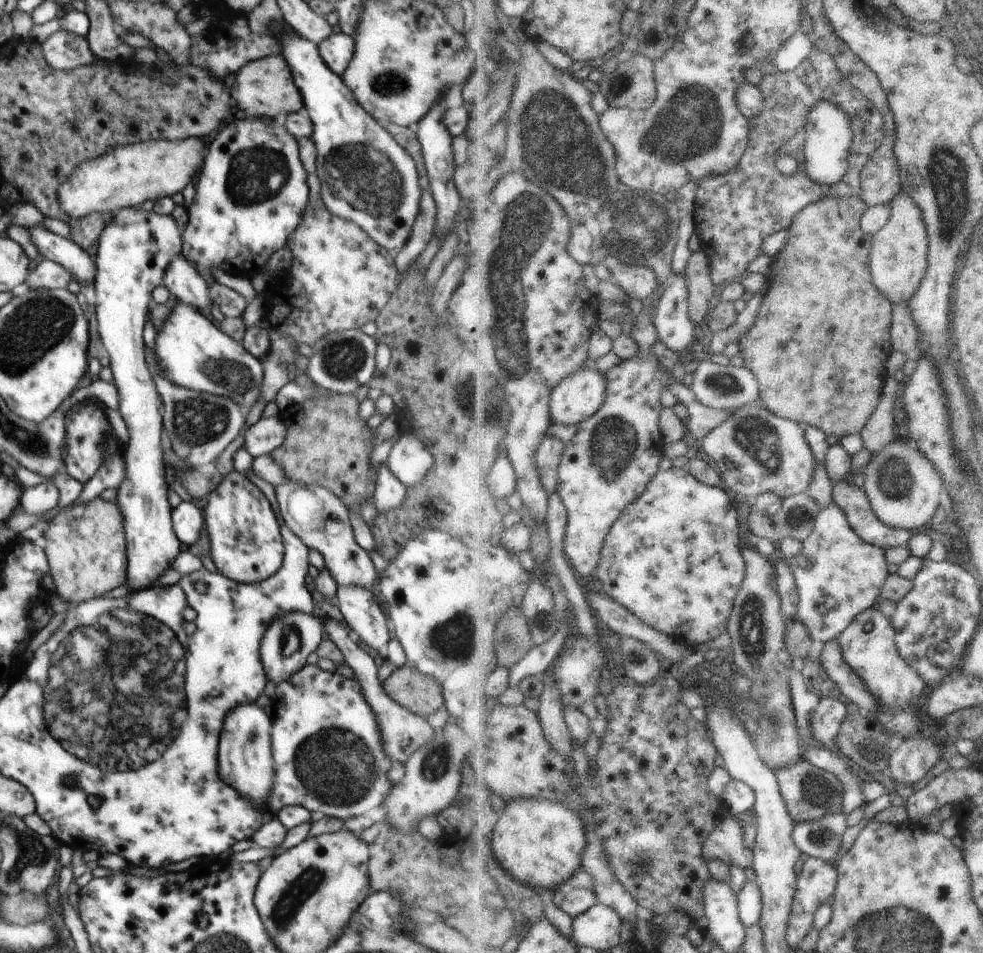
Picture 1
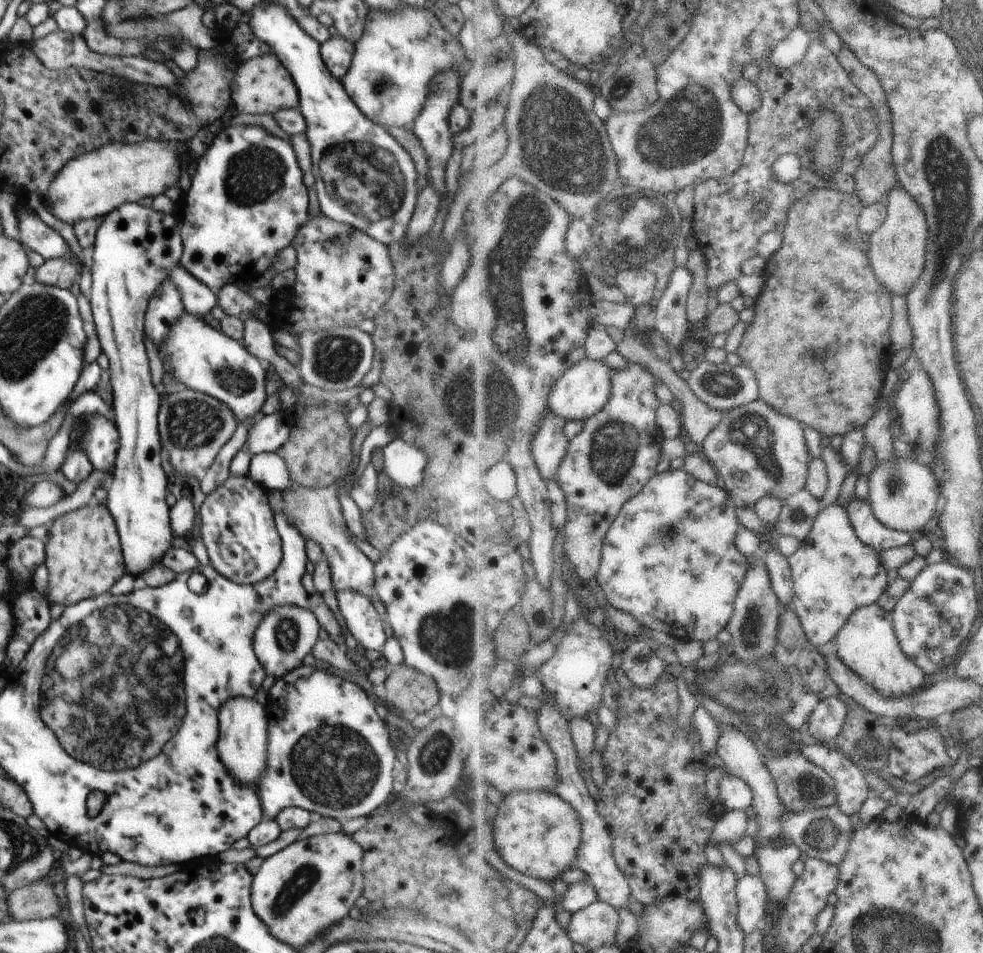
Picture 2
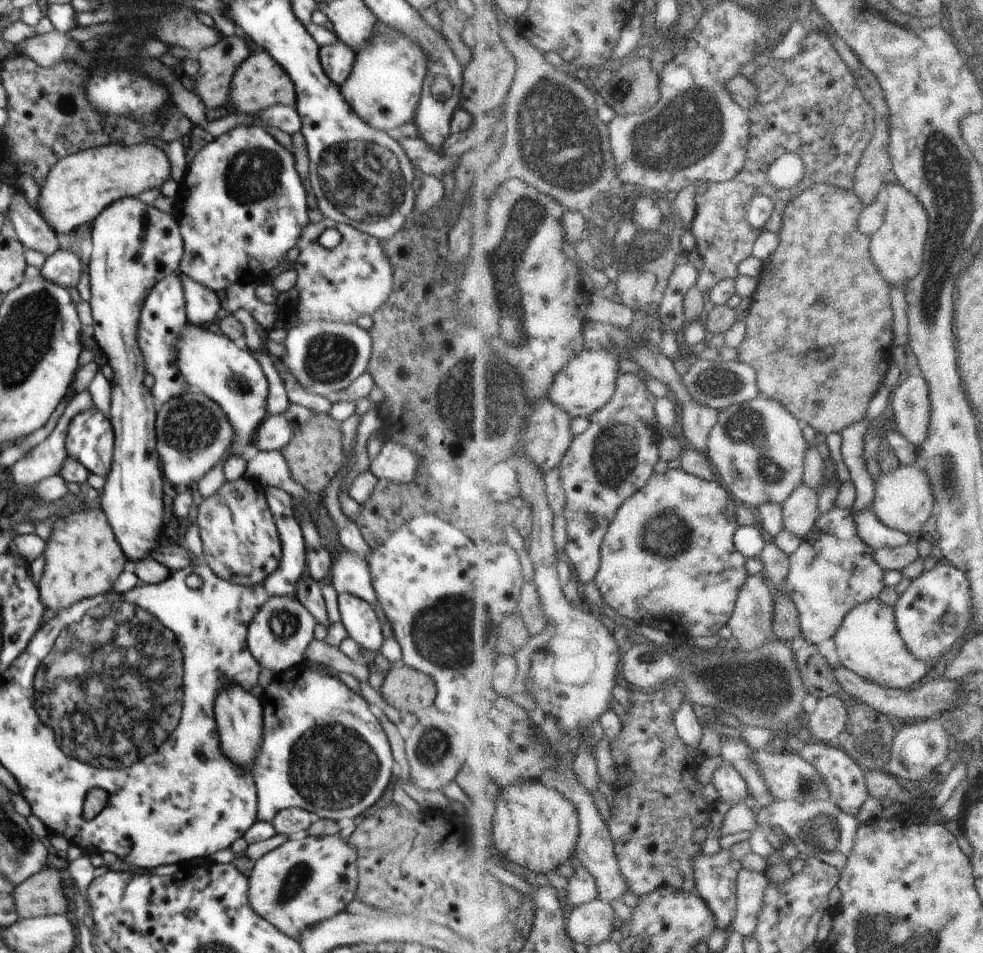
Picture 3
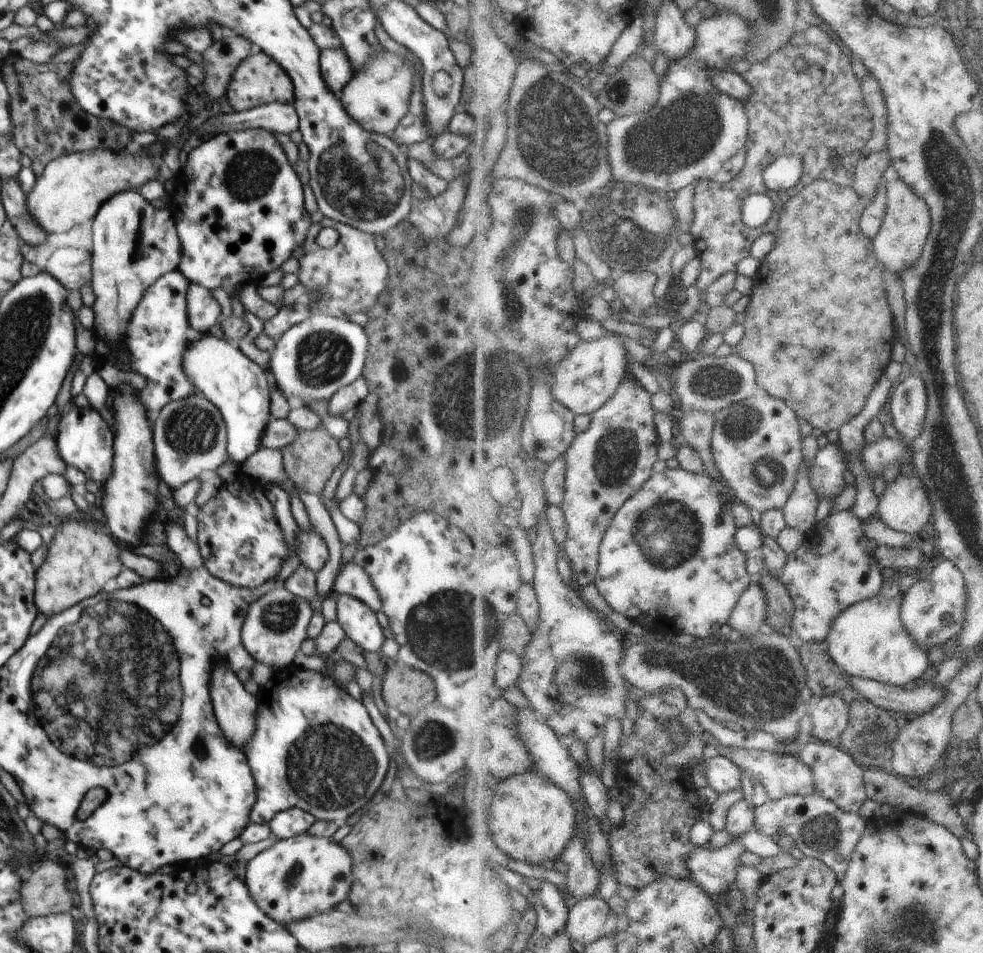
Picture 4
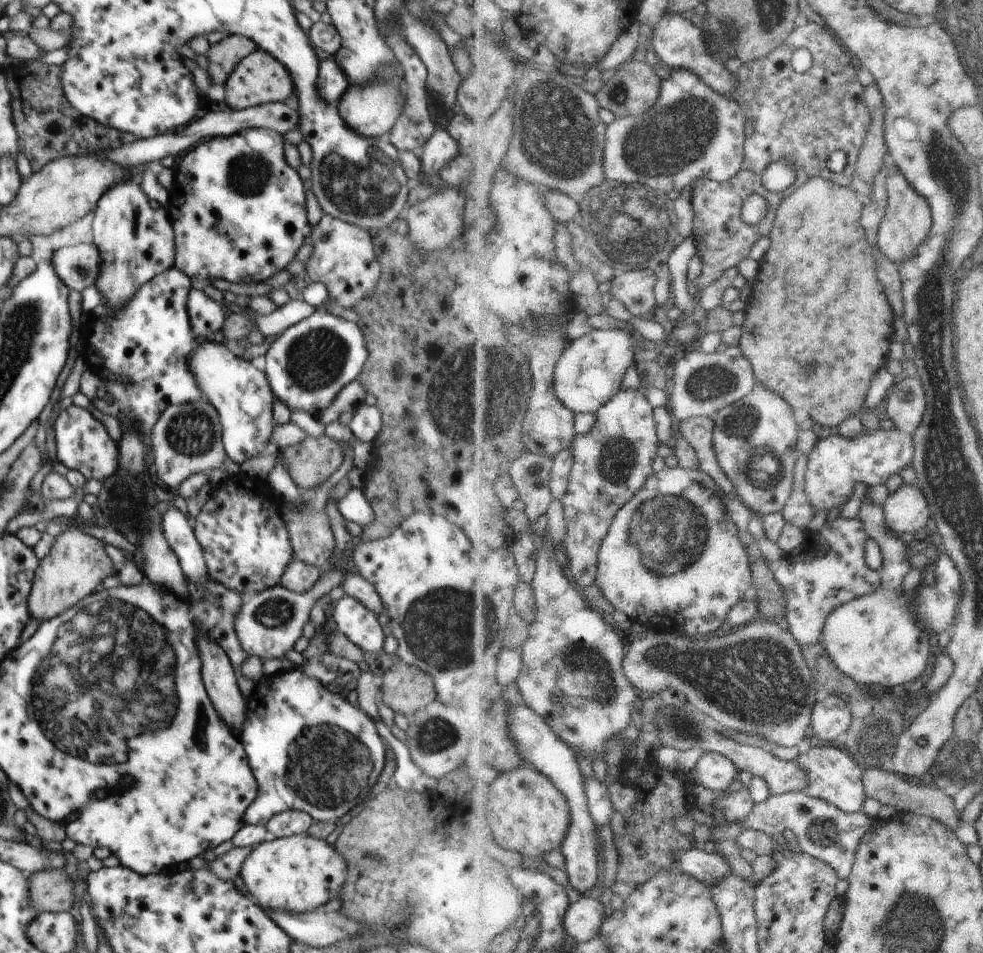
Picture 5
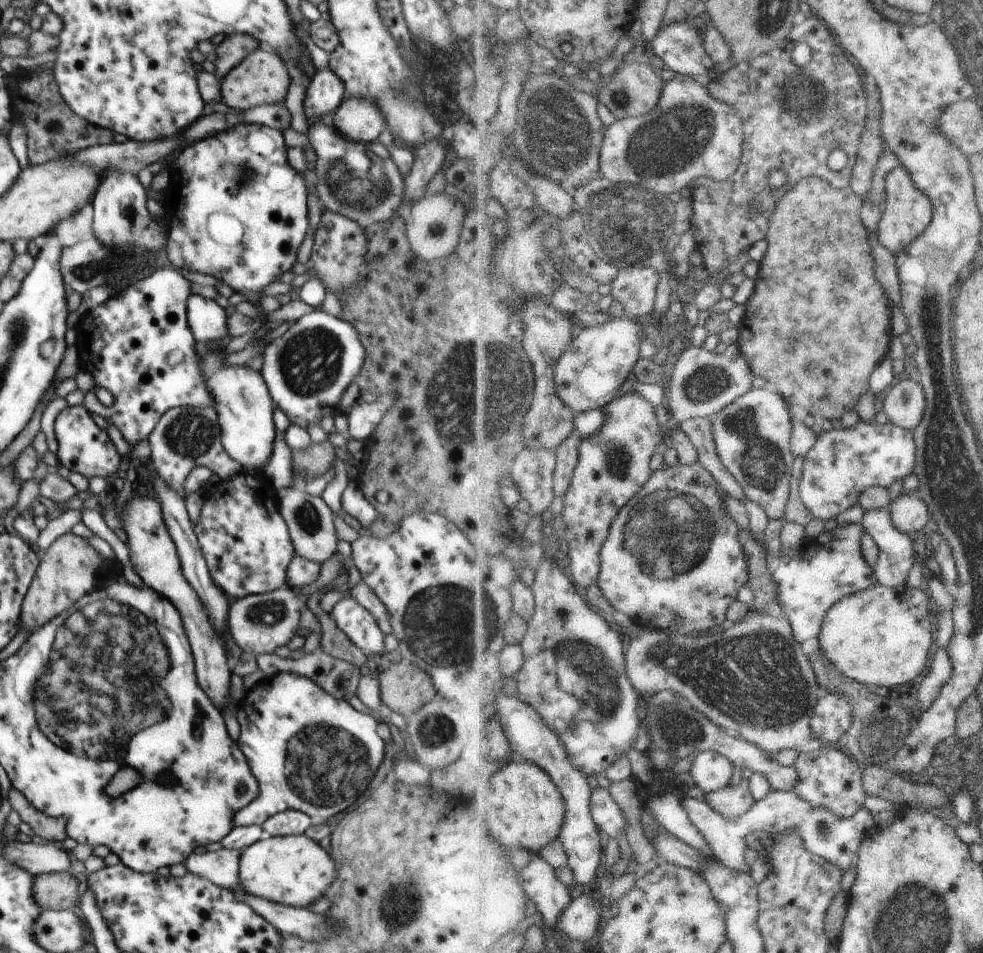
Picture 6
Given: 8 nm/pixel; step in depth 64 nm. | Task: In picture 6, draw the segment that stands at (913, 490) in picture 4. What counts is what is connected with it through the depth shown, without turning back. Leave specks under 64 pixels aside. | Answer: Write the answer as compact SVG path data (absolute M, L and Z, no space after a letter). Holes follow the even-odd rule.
M918 491L912 494L904 493L902 498L893 502L890 509L892 518L894 518L894 526L905 534L912 534L912 532L922 534L922 528L930 520L928 506L924 504L924 500L919 498Z

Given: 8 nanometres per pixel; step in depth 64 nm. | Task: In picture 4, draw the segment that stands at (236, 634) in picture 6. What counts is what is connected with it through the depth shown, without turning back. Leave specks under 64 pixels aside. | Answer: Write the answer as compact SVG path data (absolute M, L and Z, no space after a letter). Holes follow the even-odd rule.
M261 447L258 452L252 454L244 463L240 464L240 471L244 475L256 479L262 484L277 485L278 487L290 486L290 490L294 490L304 507L306 508L307 514L310 518L310 523L316 528L316 532L324 538L324 542L328 544L328 550L330 550L329 558L326 560L324 567L317 572L316 580L316 594L320 594L321 597L328 596L328 594L333 592L334 582L336 582L336 576L340 572L341 560L342 560L342 551L343 543L340 541L338 532L333 524L328 510L326 510L325 505L323 504L322 496L315 493L308 493L304 490L300 490L292 484L292 482L287 478L286 472L284 472L283 458L280 449L268 449ZM282 582L258 600L254 600L246 612L242 630L241 643L252 658L269 667L289 668L294 664L294 657L300 650L300 644L306 640L308 625L312 618L312 606L308 600L302 600L289 592Z

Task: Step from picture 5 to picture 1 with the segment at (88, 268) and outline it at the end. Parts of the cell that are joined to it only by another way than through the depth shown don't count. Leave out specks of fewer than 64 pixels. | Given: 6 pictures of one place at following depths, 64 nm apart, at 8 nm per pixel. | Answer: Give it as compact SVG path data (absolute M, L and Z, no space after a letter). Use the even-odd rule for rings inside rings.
M44 259L42 262L34 263L34 268L28 270L25 283L30 289L52 290L67 288L71 279L71 274L63 266Z

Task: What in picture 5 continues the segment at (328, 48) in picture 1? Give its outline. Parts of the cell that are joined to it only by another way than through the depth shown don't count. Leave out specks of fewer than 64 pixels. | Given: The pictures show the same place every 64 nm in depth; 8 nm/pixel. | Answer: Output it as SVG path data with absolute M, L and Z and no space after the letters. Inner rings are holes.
M332 55L319 62L318 98L336 105L348 88L348 80Z

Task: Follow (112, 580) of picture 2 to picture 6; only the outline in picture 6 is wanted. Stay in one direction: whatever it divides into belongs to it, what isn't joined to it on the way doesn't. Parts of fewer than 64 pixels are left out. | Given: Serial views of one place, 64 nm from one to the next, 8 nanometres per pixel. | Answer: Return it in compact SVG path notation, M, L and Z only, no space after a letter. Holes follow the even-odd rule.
M71 532L60 536L39 559L38 569L20 608L18 624L21 630L36 632L42 625L62 615L62 612L73 609L80 598L99 587L102 582L97 573L103 559L88 540Z

